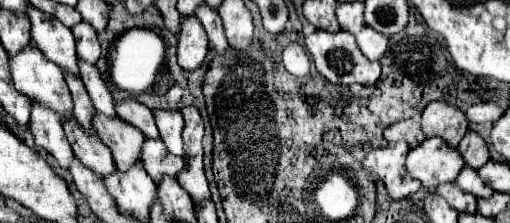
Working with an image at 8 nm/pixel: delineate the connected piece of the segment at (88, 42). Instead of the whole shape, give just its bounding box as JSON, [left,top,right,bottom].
[71,22,101,64]

